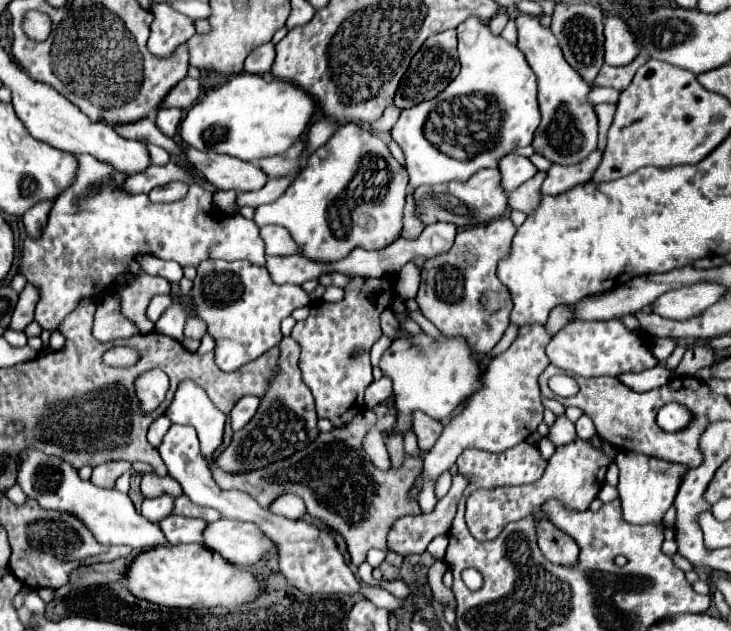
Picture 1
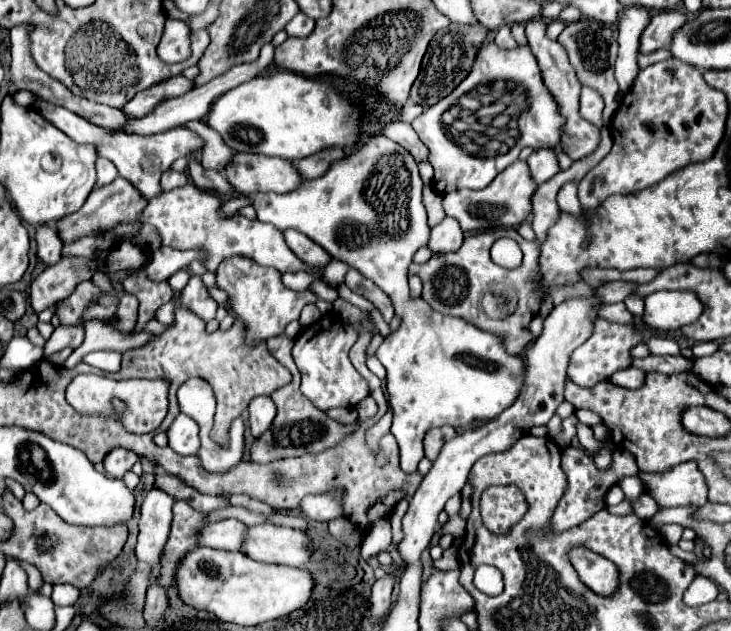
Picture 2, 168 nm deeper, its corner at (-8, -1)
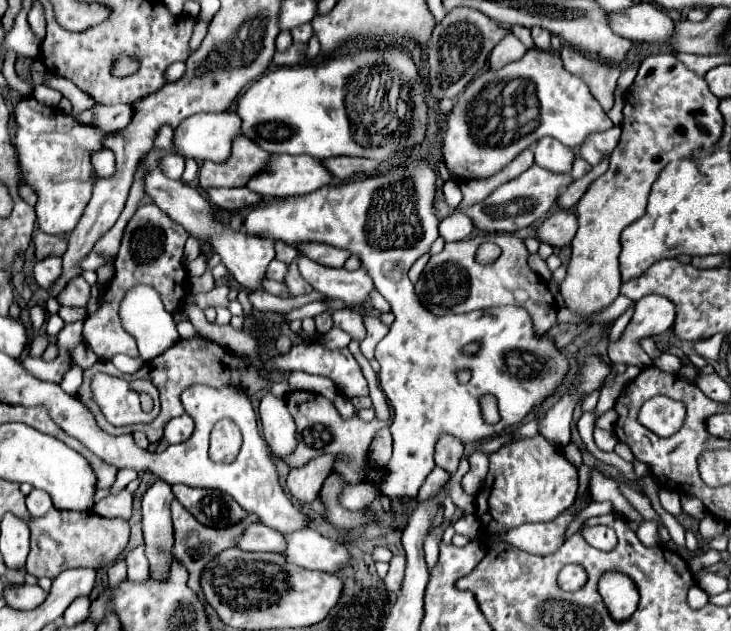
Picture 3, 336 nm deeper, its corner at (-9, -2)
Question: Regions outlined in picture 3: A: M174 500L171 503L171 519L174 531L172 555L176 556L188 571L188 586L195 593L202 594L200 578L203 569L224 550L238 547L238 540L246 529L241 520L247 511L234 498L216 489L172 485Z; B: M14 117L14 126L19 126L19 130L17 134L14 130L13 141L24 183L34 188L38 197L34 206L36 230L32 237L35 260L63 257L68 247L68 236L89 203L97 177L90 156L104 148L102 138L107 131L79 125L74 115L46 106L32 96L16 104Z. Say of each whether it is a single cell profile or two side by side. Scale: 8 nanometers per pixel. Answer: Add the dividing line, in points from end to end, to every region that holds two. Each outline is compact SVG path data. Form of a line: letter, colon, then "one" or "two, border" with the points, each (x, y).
A: two, border (174, 499), (198, 521), (207, 526), (221, 528), (240, 523)
B: two, border (36, 230), (52, 234), (67, 237)

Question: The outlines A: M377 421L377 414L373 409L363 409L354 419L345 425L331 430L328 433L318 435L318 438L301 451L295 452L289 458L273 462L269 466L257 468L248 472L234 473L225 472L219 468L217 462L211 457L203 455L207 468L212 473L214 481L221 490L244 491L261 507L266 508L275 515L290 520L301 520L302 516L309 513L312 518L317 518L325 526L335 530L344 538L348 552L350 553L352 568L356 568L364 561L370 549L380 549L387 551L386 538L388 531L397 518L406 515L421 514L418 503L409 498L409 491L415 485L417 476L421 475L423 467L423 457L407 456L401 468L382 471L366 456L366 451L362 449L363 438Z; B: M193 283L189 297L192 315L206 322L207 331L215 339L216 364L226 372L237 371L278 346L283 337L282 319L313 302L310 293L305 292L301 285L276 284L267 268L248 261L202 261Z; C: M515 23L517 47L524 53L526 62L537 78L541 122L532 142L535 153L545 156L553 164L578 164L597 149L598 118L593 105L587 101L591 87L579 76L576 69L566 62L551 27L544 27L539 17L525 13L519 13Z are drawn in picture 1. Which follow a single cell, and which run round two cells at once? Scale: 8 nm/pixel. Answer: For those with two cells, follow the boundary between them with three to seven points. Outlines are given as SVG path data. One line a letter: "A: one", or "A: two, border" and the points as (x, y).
A: two, border (268, 509), (280, 495), (289, 492), (295, 493), (303, 501), (307, 511)
B: one
C: one

